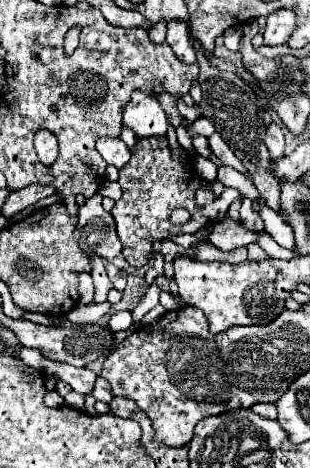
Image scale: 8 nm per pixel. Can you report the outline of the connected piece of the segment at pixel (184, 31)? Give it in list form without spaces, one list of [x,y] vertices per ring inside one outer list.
[[[181,21],[167,23],[167,43],[173,49],[173,53],[177,55],[177,59],[183,61],[185,65],[191,65],[197,61],[195,49],[189,39],[189,29],[185,23],[181,23]]]

